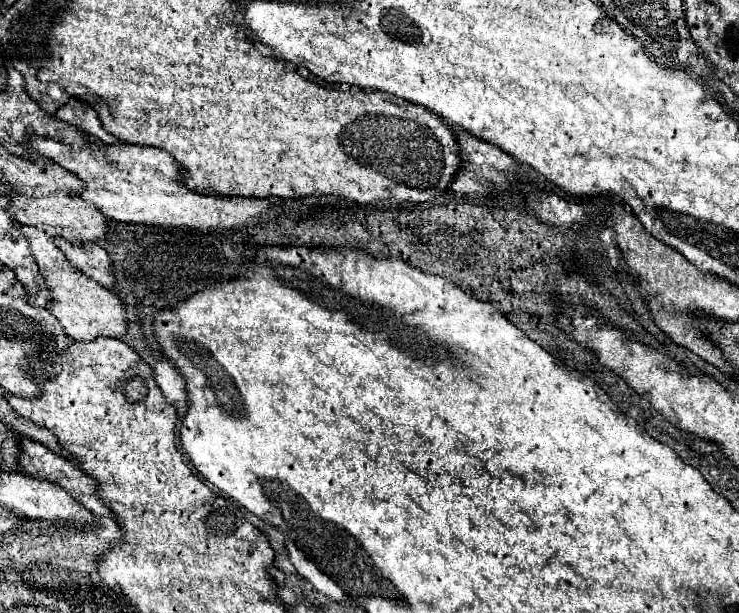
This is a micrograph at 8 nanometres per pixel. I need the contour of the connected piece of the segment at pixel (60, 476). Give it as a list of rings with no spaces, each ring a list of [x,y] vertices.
[[[23,435],[17,437],[19,439],[19,447],[21,447],[21,453],[19,453],[19,467],[21,471],[33,475],[33,477],[39,477],[39,479],[45,479],[49,483],[55,483],[55,485],[61,485],[61,489],[65,489],[75,501],[81,501],[85,505],[85,509],[89,509],[93,515],[105,515],[105,517],[113,517],[113,513],[99,501],[97,493],[95,493],[95,481],[91,477],[87,477],[75,463],[71,463],[69,459],[65,459],[63,455],[59,453],[53,453],[49,451],[45,445],[37,443],[37,441],[31,441]]]

